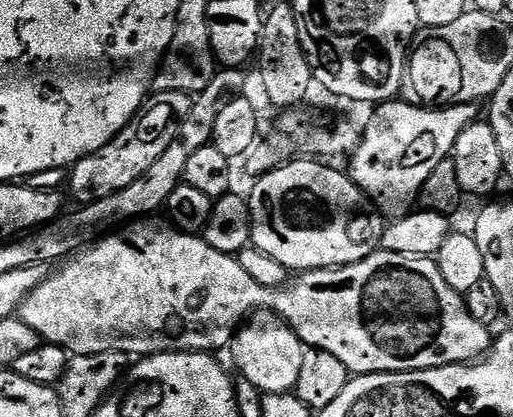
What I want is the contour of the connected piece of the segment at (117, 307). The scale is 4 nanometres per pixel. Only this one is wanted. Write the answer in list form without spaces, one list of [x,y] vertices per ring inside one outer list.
[[[135,221],[106,237],[100,238],[94,245],[86,248],[82,253],[76,254],[70,261],[64,262],[45,282],[37,285],[29,297],[17,312],[18,318],[29,325],[29,329],[37,329],[40,340],[55,343],[63,347],[71,355],[88,355],[89,353],[105,353],[106,351],[120,351],[128,357],[146,357],[148,355],[160,355],[166,351],[201,351],[204,353],[219,353],[226,348],[235,337],[235,332],[247,322],[248,318],[256,311],[272,311],[279,315],[297,333],[297,337],[308,348],[325,353],[333,353],[337,361],[347,366],[348,372],[355,375],[378,375],[380,371],[424,371],[434,367],[454,367],[467,365],[472,361],[479,361],[491,350],[493,335],[488,328],[482,327],[467,312],[467,304],[464,296],[455,291],[449,285],[445,285],[445,277],[441,277],[441,269],[438,262],[431,257],[417,255],[402,255],[401,253],[389,253],[382,249],[374,251],[369,257],[365,257],[359,263],[348,267],[330,267],[329,269],[317,269],[316,271],[304,271],[296,281],[288,282],[286,287],[262,287],[241,269],[238,258],[226,255],[213,245],[209,245],[199,235],[187,235],[183,231],[176,231],[170,225],[162,227],[155,221]]]

